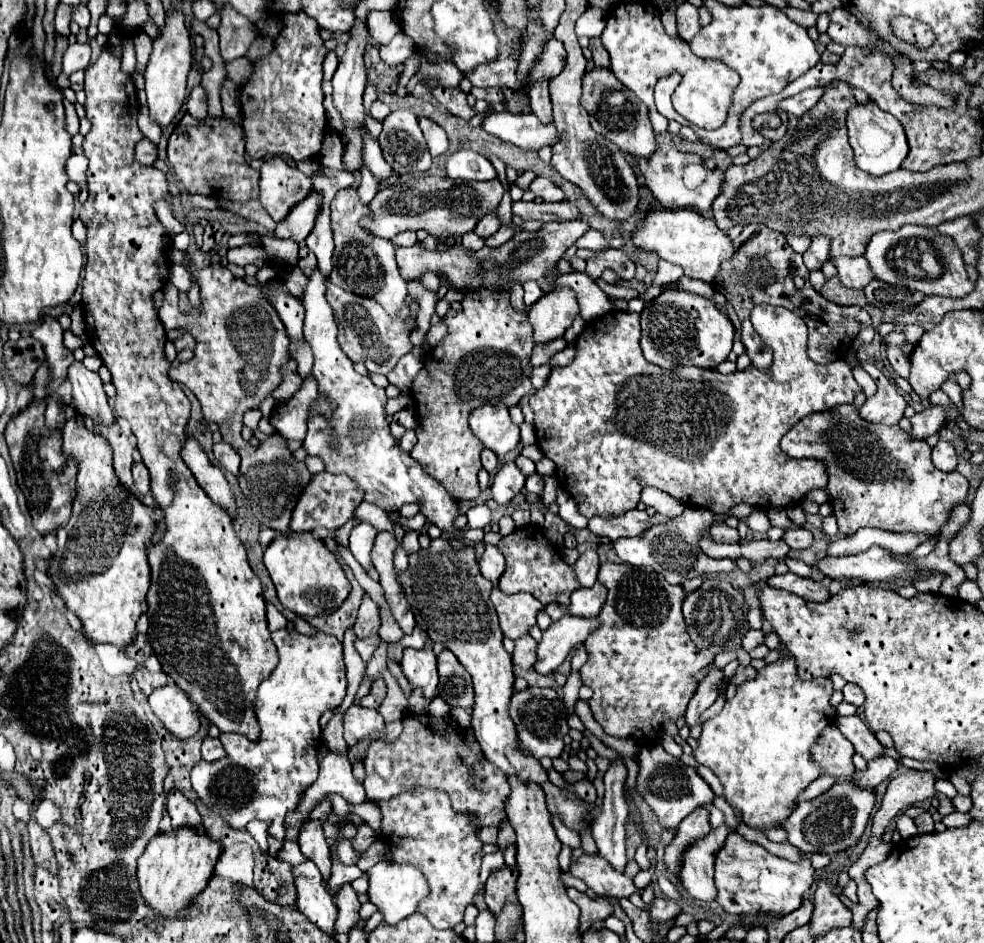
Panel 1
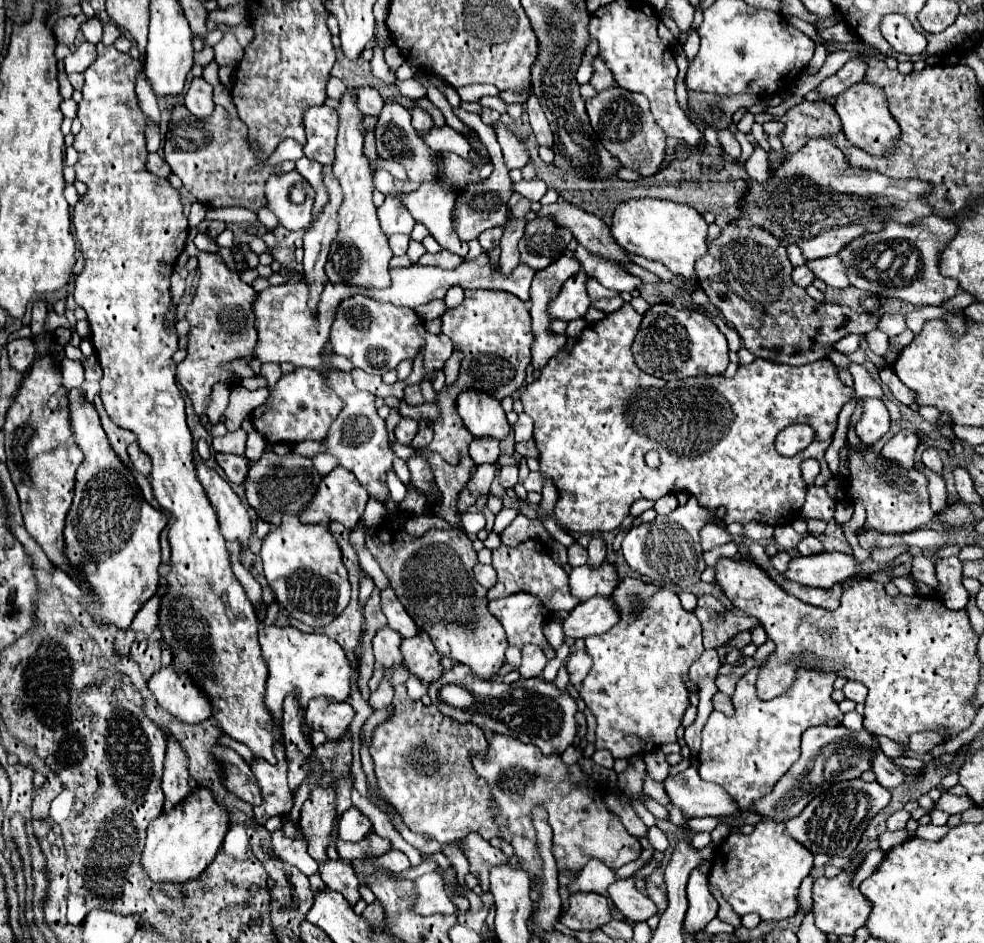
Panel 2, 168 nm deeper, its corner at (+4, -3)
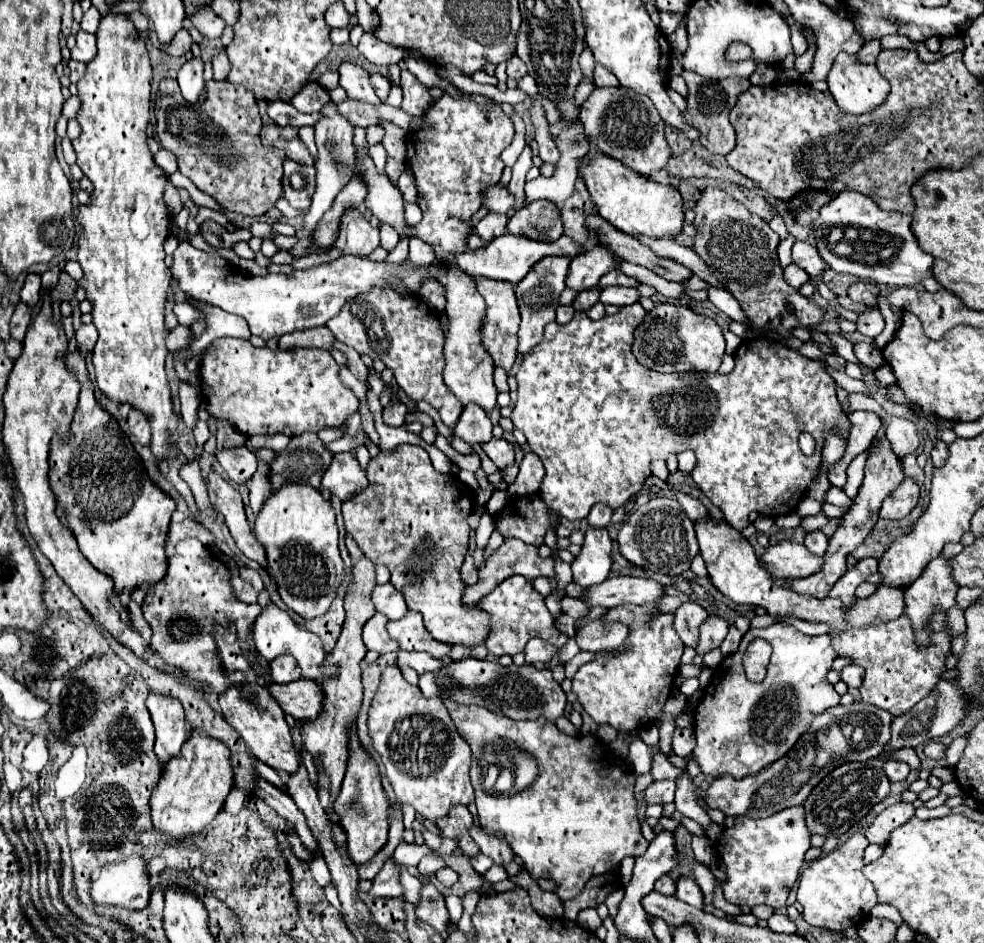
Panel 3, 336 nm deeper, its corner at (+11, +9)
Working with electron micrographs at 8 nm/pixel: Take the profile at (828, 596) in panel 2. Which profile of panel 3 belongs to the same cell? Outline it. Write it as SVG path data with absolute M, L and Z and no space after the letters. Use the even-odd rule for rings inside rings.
M880 437L876 439L870 449L868 449L868 461L866 461L866 467L864 467L864 483L854 499L854 505L852 509L842 517L842 523L838 527L838 531L834 533L834 537L830 539L828 543L828 549L826 549L826 561L824 561L824 569L812 577L806 577L806 579L792 579L790 581L790 589L796 591L796 593L808 593L808 595L814 595L818 599L824 599L830 589L834 587L834 583L844 575L846 571L846 557L866 539L866 535L872 531L876 519L878 519L878 509L884 501L884 497L888 497L888 493L892 489L896 489L900 485L900 481L904 479L904 469L902 469L902 461L900 457L896 457L896 453L892 451L890 447L890 441L888 437Z

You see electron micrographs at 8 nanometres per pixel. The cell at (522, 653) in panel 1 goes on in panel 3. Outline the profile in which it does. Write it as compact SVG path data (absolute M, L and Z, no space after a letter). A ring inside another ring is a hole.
M530 639L524 647L526 653L526 663L548 663L550 657L554 655L554 645L546 643L544 639Z

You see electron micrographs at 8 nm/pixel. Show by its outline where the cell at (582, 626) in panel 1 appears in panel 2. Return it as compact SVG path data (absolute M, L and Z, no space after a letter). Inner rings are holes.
M595 595L589 601L577 605L563 623L565 635L571 639L603 635L619 621L619 609L613 597Z

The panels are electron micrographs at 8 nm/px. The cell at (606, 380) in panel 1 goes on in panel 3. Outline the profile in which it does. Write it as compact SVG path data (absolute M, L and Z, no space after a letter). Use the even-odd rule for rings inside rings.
M634 303L634 305L626 305L626 307L620 307L620 311L616 315L604 315L600 321L592 321L586 313L576 313L574 319L566 325L558 325L558 323L548 323L546 329L544 329L544 339L542 343L538 343L524 359L522 359L522 365L516 373L516 381L518 381L518 401L514 405L514 413L512 413L512 423L516 429L520 429L526 439L528 439L528 445L530 449L544 461L544 467L546 467L546 475L544 475L544 481L542 481L542 487L540 487L540 497L544 499L544 503L558 511L560 517L566 517L570 521L576 521L576 519L584 519L588 517L590 509L596 505L596 503L602 503L602 505L608 505L612 509L618 509L622 507L624 503L628 503L642 487L644 487L644 479L652 475L650 471L650 461L652 459L662 459L666 461L672 453L678 455L686 449L694 451L696 453L696 467L692 471L692 479L694 483L700 487L700 491L718 507L722 509L724 513L724 519L738 531L742 531L746 525L748 525L748 513L752 511L758 511L762 515L768 515L768 517L778 517L778 515L786 515L786 513L792 513L796 511L796 505L798 501L804 497L806 493L806 485L810 483L810 479L816 475L818 467L820 467L820 453L822 453L822 445L824 445L824 433L832 427L832 425L840 425L840 431L842 433L848 433L848 427L850 427L850 421L842 415L840 411L840 403L836 399L836 381L824 371L824 365L820 361L812 361L812 359L806 359L802 357L798 351L794 349L788 349L784 345L780 345L778 341L770 341L770 339L756 339L756 341L744 341L736 353L734 353L734 359L736 359L736 367L732 373L656 373L656 371L650 371L648 367L640 365L632 351L630 351L630 345L632 345L632 333L636 329L636 325L640 325L640 321L644 319L646 311L640 303ZM806 431L810 433L814 439L816 439L816 451L812 457L806 457L800 447L798 447L798 435Z

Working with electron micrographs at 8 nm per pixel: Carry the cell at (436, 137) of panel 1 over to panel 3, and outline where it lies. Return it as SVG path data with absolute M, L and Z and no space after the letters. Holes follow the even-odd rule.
M410 71L402 73L400 85L404 91L404 101L400 107L408 115L424 115L428 111L428 107L432 105L432 97L428 95L428 87L424 87Z

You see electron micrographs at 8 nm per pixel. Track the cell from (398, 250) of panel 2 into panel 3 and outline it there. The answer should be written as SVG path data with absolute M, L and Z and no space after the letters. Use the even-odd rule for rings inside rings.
M380 223L380 239L382 239L382 247L384 249L388 249L388 251L392 251L396 245L398 245L398 241L400 241L400 235L394 231L394 229L390 229L390 225L384 225L384 223Z

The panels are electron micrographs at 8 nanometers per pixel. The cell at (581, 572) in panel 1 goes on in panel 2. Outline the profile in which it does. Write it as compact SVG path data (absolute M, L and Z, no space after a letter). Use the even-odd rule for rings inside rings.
M593 537L593 539L589 541L589 547L587 547L587 551L589 551L589 563L587 563L587 565L591 565L591 567L595 567L595 565L601 565L601 561L605 559L607 543L605 543L601 537Z

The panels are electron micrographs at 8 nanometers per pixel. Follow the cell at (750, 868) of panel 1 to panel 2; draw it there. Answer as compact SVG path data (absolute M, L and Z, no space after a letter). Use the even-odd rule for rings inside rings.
M761 821L751 835L731 833L715 851L709 883L719 887L737 915L759 913L763 921L781 921L799 911L799 885L813 869L813 855L785 833L783 823Z

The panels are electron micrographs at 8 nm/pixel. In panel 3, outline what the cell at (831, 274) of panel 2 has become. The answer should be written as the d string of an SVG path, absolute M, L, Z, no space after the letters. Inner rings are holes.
M796 241L792 247L792 261L800 265L810 277L816 277L828 269L828 263L820 257L816 245L810 245L808 241Z

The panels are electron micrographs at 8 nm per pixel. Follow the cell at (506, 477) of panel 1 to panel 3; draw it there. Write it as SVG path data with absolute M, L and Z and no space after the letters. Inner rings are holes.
M492 437L488 443L482 445L482 451L496 463L498 469L506 469L514 463L514 445L506 439Z

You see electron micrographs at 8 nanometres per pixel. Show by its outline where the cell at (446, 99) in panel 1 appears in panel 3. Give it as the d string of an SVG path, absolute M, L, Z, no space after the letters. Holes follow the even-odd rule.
M494 183L482 191L482 207L486 207L488 211L512 213L512 205L514 205L514 197L500 183Z

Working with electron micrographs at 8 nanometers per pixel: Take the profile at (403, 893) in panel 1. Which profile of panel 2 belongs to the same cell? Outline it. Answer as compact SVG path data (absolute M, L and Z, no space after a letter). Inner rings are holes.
M427 873L415 879L417 913L455 913L455 905L445 893L445 883L439 873Z

